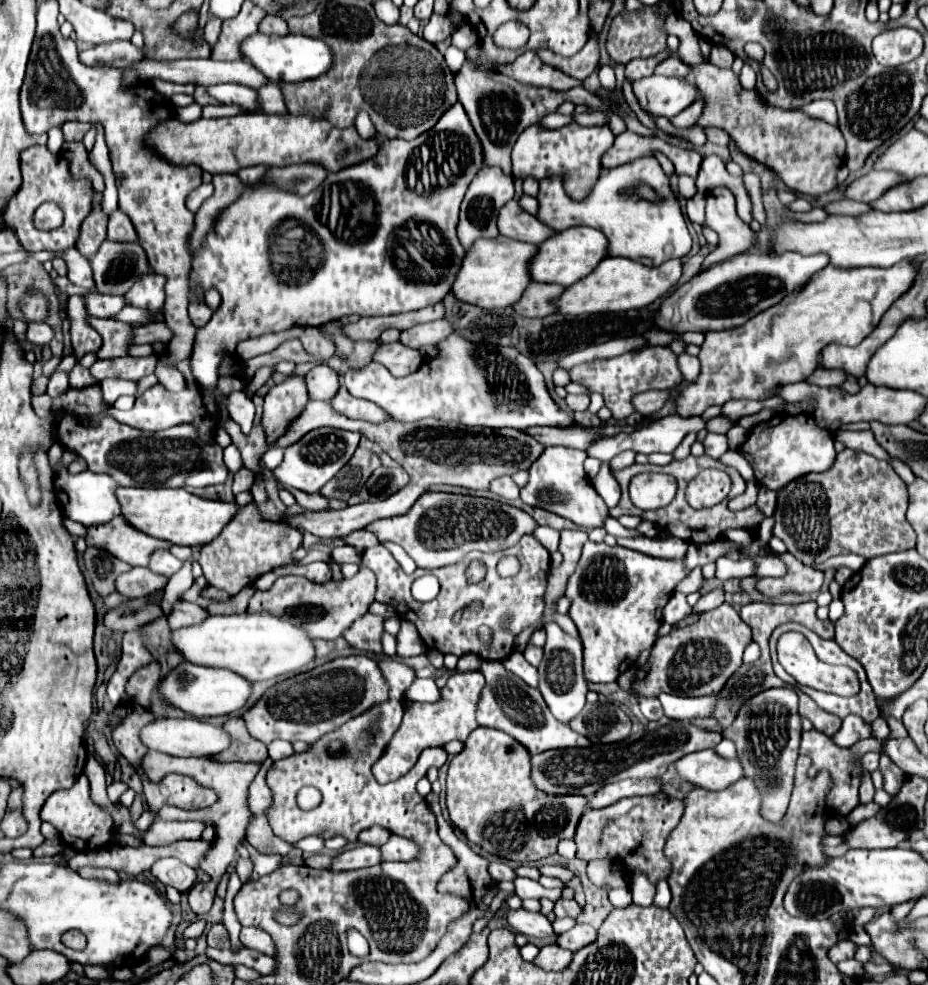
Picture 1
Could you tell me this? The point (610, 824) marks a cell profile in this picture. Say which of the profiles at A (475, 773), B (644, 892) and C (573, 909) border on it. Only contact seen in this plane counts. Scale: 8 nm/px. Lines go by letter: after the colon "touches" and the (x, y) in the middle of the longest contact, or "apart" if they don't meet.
A: touches (578, 822)
B: touches (644, 873)
C: apart

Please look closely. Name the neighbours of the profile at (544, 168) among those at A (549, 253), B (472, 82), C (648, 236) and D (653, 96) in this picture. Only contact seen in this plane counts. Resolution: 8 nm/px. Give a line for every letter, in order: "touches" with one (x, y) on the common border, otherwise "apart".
A: apart
B: touches (515, 142)
C: touches (567, 191)
D: apart

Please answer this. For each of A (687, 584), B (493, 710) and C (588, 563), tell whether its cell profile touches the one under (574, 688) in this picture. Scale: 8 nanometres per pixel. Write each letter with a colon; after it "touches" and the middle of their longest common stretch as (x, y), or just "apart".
A: apart
B: touches (549, 709)
C: touches (582, 659)

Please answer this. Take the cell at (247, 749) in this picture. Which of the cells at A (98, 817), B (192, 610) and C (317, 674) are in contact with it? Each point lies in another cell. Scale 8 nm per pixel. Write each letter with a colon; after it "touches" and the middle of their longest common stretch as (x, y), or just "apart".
A: apart
B: apart
C: touches (250, 734)

